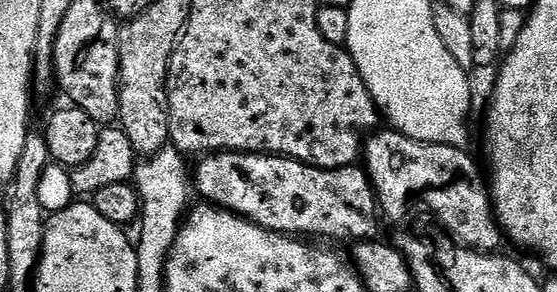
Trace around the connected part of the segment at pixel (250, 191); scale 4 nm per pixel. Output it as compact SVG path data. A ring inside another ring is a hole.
M225 150L223 152L209 152L199 159L200 162L194 168L194 190L201 194L205 203L218 206L222 210L230 210L234 214L239 214L242 218L247 218L256 226L263 230L273 230L275 234L287 234L289 236L308 236L304 234L313 234L316 238L337 238L340 242L355 244L365 240L372 240L377 237L376 234L376 214L378 218L378 199L376 191L372 189L372 181L368 178L368 171L359 165L343 166L337 170L323 170L317 166L305 166L304 163L293 158L280 158L277 154L246 154L235 150Z

